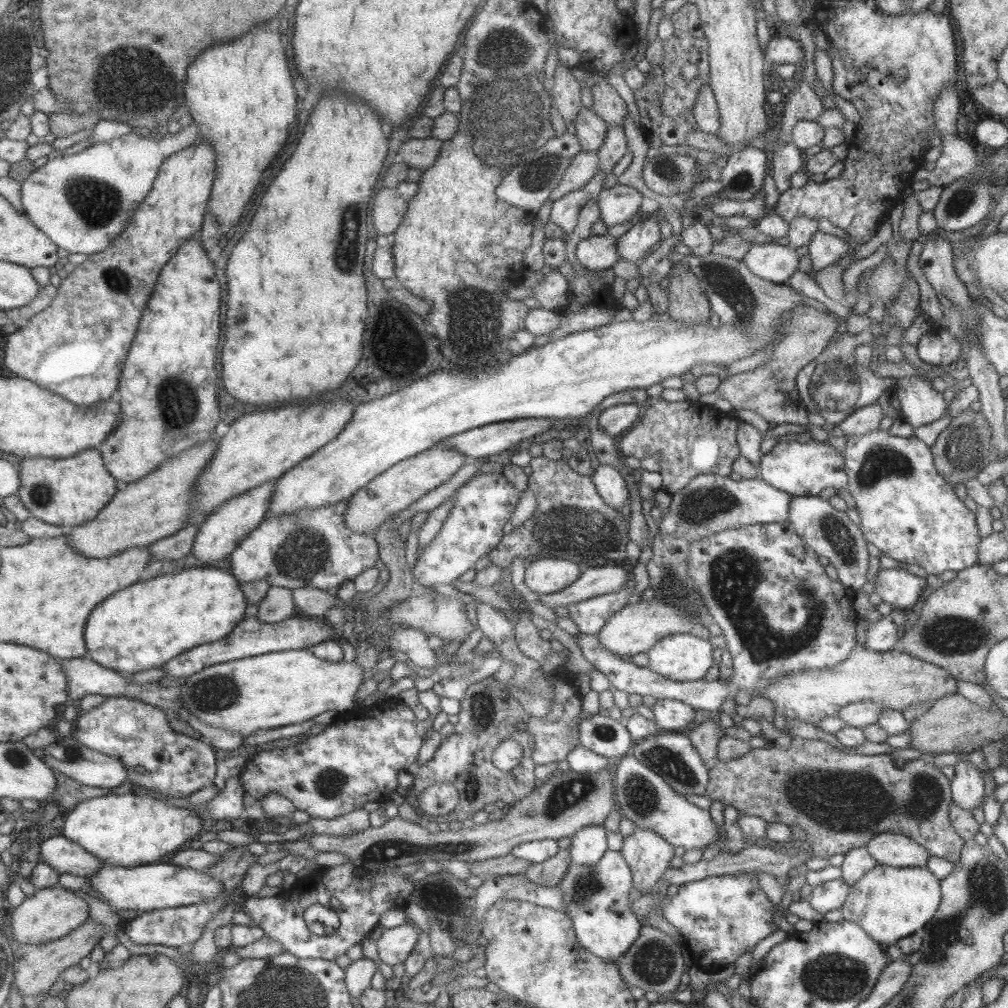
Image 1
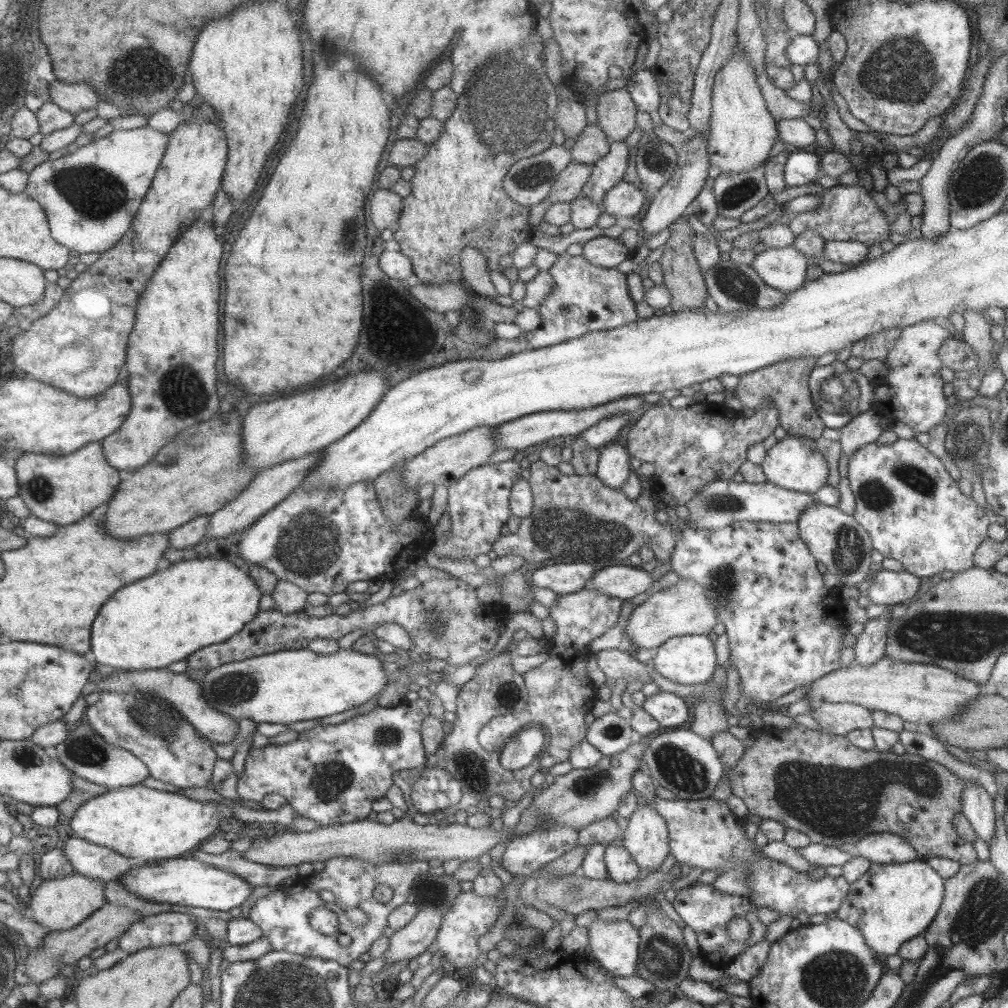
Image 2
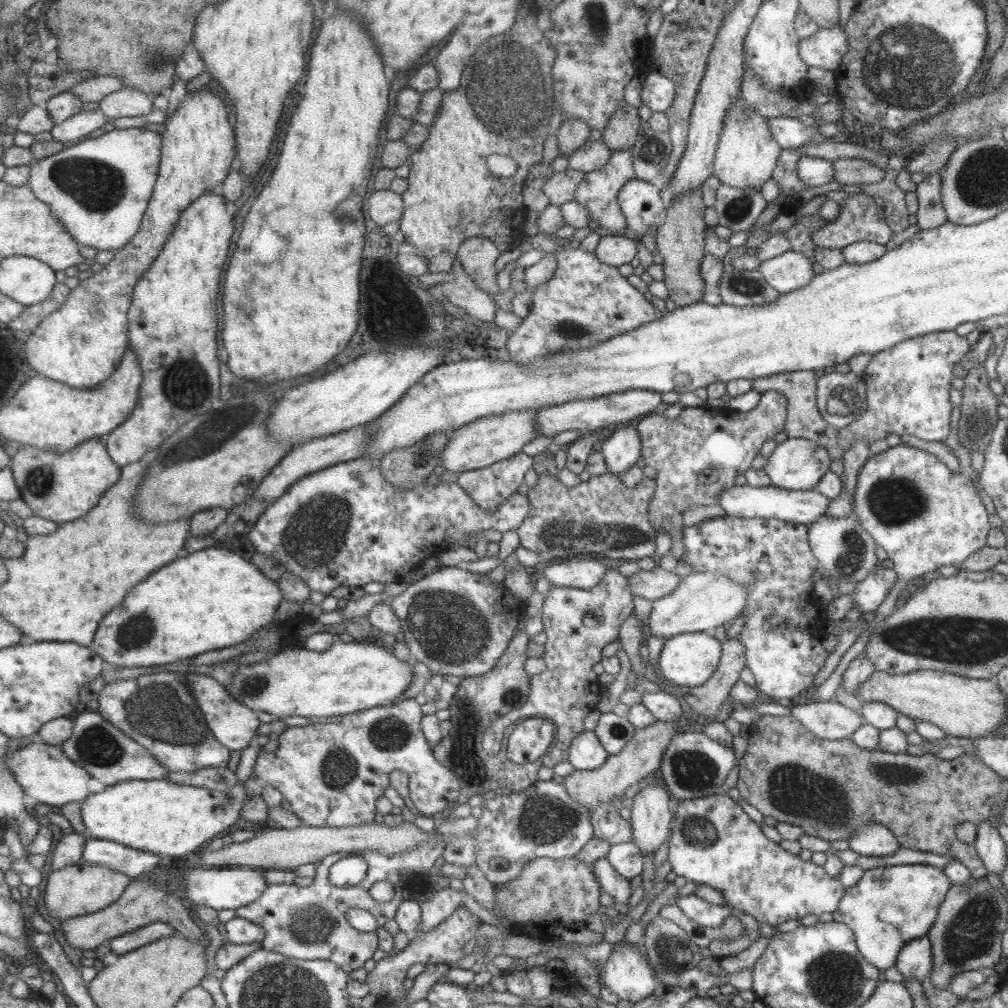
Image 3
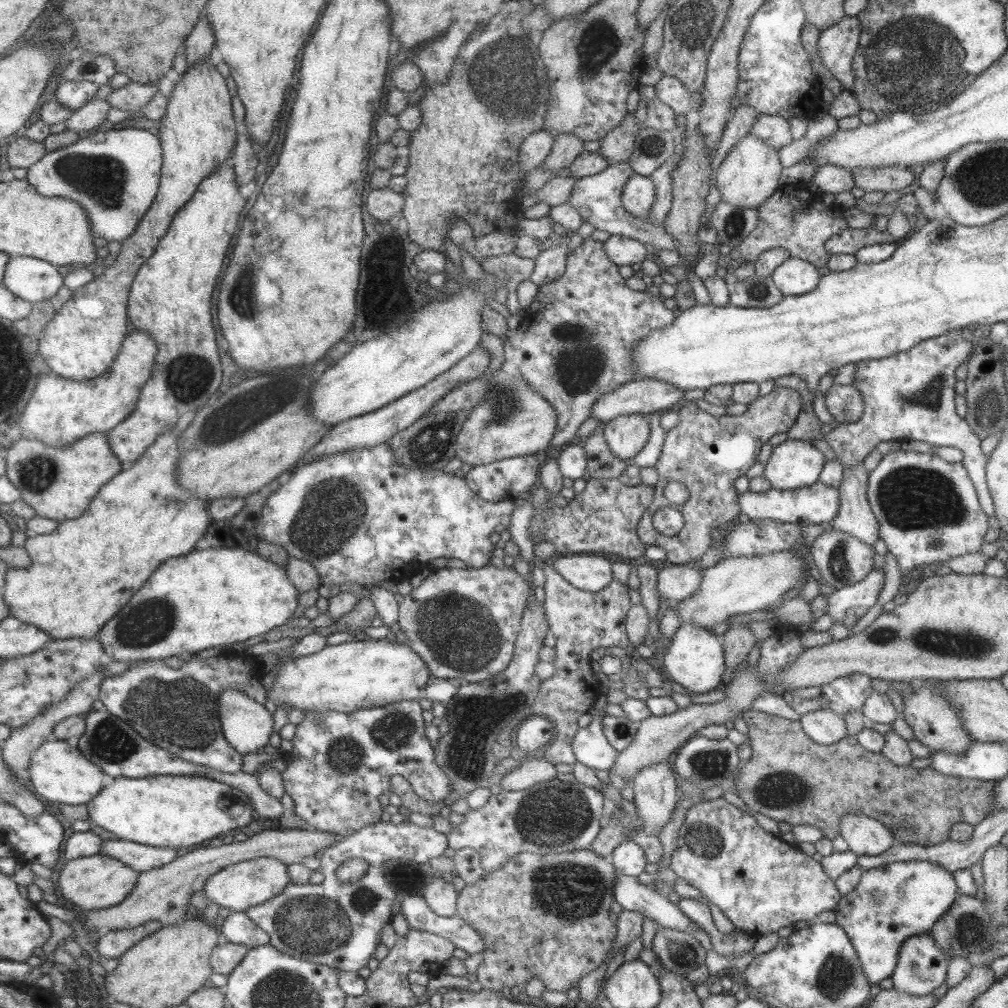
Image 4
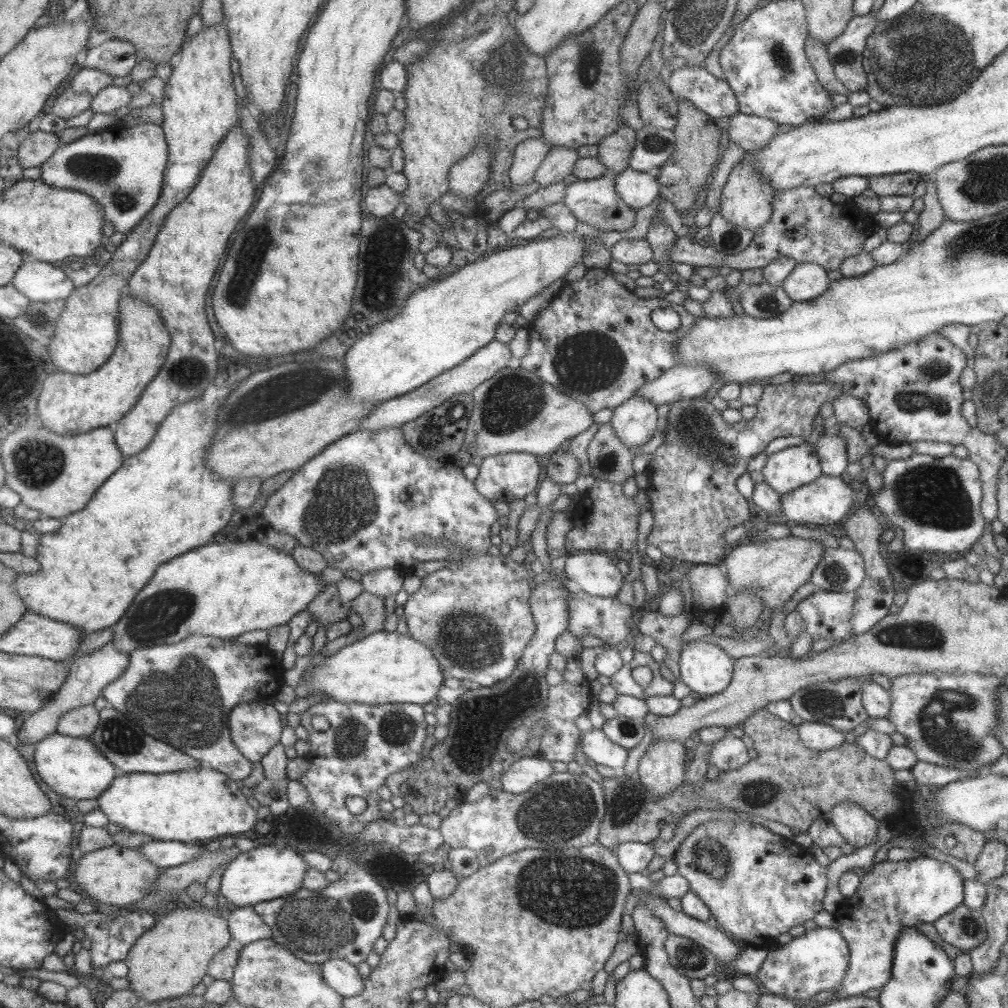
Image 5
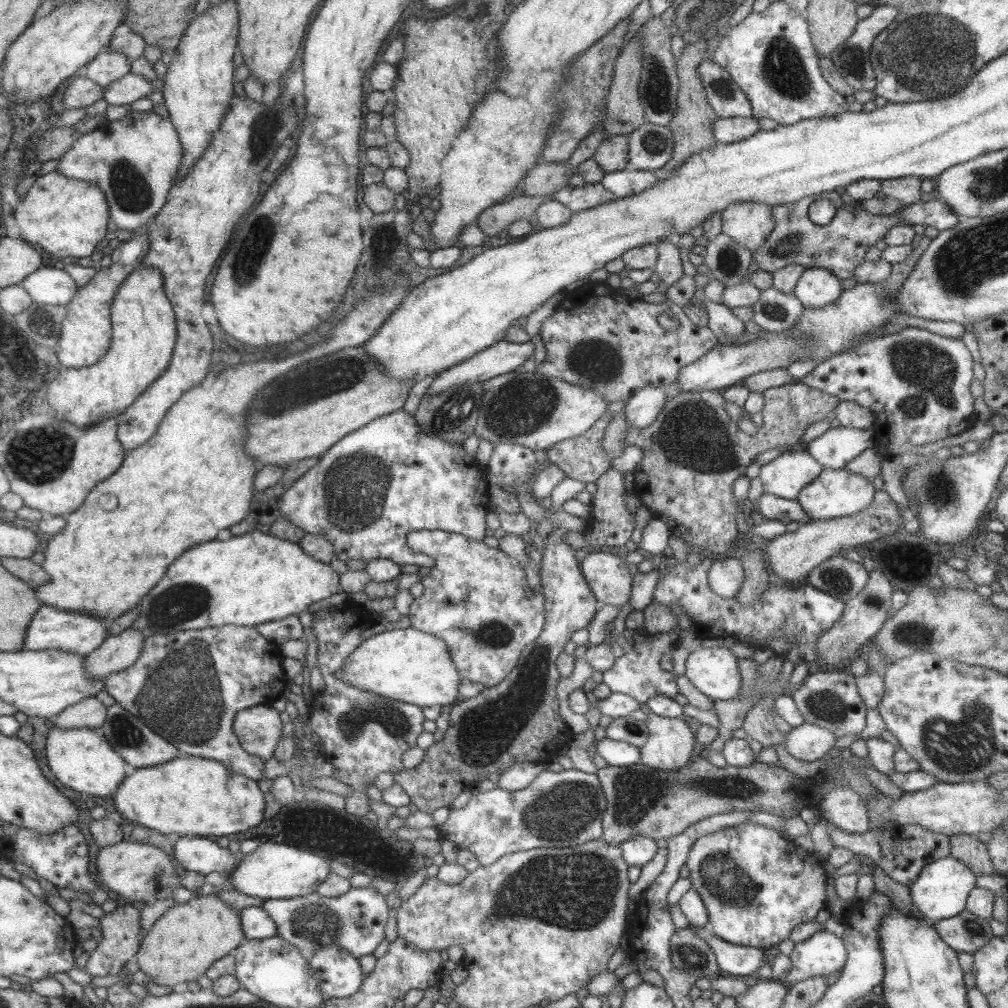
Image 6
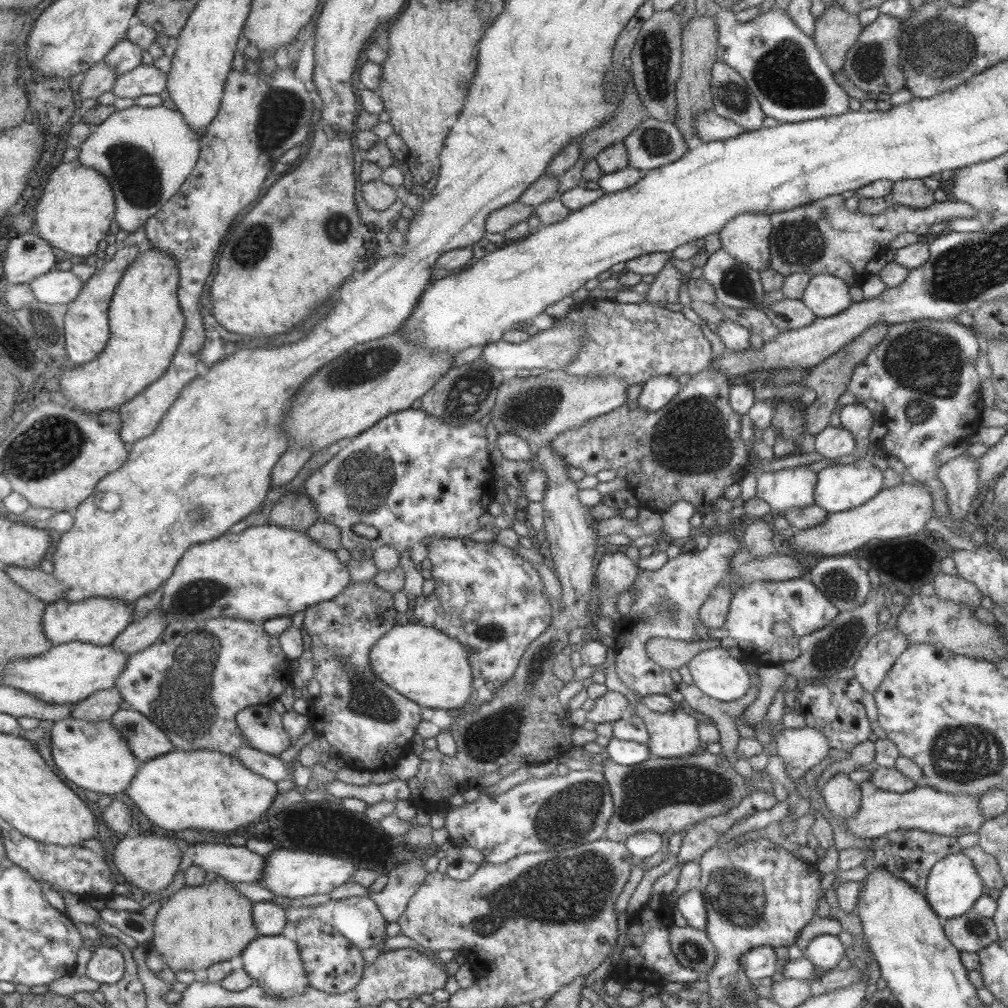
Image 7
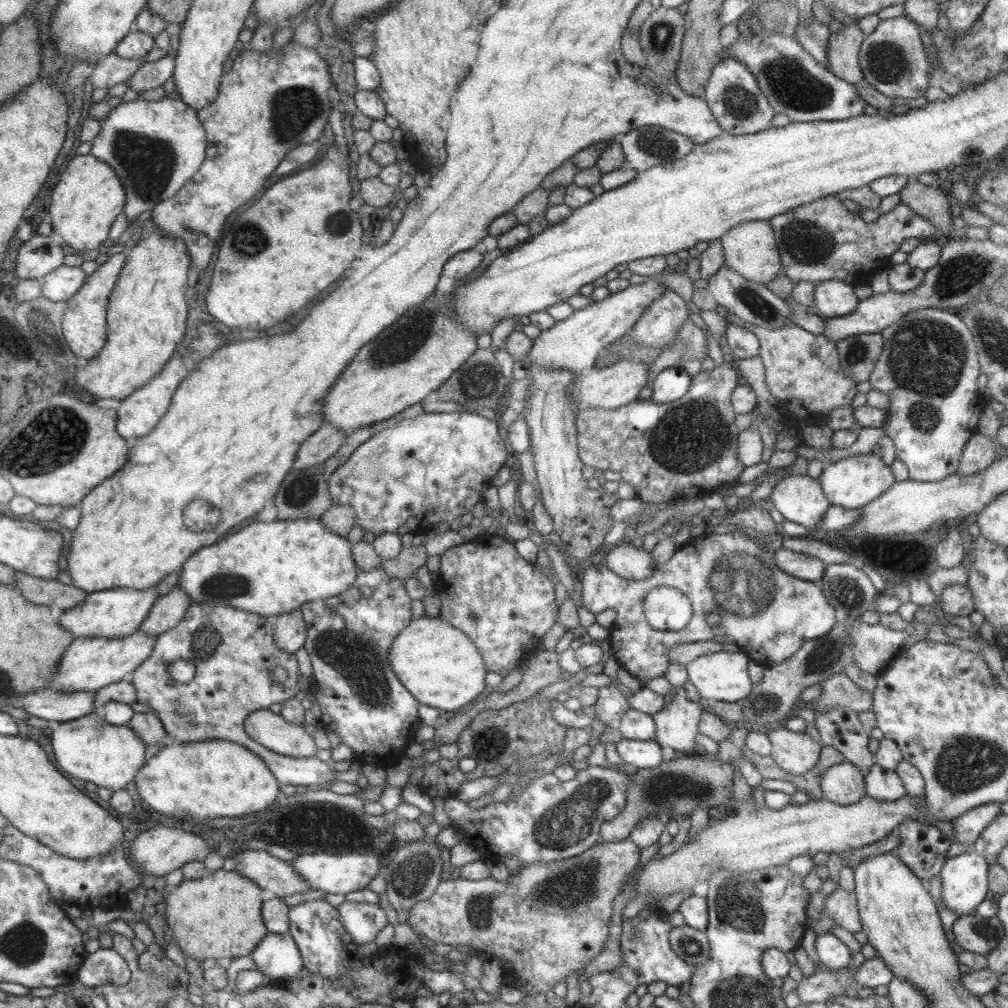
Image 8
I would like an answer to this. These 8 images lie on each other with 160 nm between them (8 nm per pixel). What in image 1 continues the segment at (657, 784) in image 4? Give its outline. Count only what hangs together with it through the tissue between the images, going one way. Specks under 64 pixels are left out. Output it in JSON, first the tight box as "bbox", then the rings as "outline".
{"bbox":[621,828,673,897],"outline":[[[636,828],[623,839],[621,856],[630,868],[632,897],[650,892],[669,868],[673,847],[658,834]]]}

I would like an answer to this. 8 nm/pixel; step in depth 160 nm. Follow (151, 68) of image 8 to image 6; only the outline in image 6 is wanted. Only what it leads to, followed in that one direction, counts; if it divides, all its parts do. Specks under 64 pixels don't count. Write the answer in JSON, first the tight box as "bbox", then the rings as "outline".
{"bbox":[104,73,157,106],"outline":[[[129,73],[106,88],[104,100],[111,106],[123,106],[123,104],[133,104],[135,100],[153,91],[157,90],[153,89],[149,79],[145,79],[142,75]]]}

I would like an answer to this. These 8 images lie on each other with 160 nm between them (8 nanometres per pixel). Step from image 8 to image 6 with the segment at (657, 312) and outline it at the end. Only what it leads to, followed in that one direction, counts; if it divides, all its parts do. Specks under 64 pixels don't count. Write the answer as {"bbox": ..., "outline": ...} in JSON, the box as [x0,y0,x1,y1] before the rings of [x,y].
{"bbox":[652,237,682,286],"outline":[[[665,237],[655,244],[657,251],[656,263],[652,270],[659,276],[659,282],[666,286],[676,283],[682,276],[682,264],[679,260],[679,250]]]}

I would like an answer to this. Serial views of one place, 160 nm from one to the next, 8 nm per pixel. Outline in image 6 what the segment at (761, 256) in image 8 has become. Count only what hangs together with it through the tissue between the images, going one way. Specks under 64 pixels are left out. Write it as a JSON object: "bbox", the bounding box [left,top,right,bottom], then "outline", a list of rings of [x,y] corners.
{"bbox":[721,201,774,252],"outline":[[[741,201],[728,204],[721,212],[721,233],[735,239],[753,252],[774,227],[772,207],[768,204]]]}

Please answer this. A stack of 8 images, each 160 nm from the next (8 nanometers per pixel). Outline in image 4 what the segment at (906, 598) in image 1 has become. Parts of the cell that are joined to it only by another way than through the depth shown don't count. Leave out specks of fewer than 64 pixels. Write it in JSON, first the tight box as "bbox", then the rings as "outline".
{"bbox":[826,568,883,630],"outline":[[[875,568],[855,584],[835,589],[826,595],[826,612],[833,623],[848,630],[877,602],[883,586],[883,568]]]}

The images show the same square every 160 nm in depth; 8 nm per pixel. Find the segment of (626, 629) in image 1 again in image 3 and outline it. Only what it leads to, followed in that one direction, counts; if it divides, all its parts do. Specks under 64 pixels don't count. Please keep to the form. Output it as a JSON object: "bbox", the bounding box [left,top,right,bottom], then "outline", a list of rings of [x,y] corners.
{"bbox":[647,572,746,638],"outline":[[[706,572],[689,573],[679,584],[665,596],[652,600],[652,609],[647,620],[649,632],[653,637],[670,638],[679,634],[693,632],[711,632],[726,622],[734,621],[746,603],[746,586],[741,582],[733,582],[728,576]]]}

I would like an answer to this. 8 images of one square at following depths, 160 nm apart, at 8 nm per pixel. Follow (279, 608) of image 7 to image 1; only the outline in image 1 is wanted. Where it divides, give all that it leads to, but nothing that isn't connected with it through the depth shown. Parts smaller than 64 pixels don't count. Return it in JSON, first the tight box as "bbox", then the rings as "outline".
{"bbox":[85,567,247,675],"outline":[[[193,567],[141,580],[95,607],[85,632],[88,656],[127,675],[160,668],[195,646],[229,635],[245,618],[245,606],[247,599],[240,583],[228,569]]]}

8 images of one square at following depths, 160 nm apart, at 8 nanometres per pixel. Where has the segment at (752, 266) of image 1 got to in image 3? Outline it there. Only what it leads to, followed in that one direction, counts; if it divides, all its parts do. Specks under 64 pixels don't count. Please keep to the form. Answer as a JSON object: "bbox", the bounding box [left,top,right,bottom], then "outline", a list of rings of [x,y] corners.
{"bbox":[757,249,814,295],"outline":[[[789,249],[761,261],[757,269],[765,283],[782,295],[809,284],[814,275],[811,263],[805,255]]]}

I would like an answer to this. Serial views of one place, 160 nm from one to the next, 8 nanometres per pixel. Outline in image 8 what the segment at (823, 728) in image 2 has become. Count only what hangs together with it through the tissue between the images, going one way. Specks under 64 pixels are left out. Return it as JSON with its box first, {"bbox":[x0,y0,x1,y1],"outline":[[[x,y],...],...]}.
{"bbox":[767,726,822,775],"outline":[[[775,726],[768,729],[767,738],[771,743],[770,757],[787,774],[803,775],[818,762],[822,744],[805,731],[793,732]]]}

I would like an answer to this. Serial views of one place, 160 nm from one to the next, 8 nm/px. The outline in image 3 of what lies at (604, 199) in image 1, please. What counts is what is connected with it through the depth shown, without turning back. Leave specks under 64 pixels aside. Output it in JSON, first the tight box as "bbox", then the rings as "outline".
{"bbox":[616,179,666,234],"outline":[[[639,179],[628,180],[616,194],[616,201],[626,226],[642,234],[649,228],[661,226],[666,215],[666,202],[653,184]]]}

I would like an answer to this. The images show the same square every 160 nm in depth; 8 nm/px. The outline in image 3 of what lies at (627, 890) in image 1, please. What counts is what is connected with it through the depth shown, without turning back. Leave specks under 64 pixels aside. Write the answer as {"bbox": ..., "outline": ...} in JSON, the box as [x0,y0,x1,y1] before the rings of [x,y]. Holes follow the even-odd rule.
{"bbox":[601,840,662,1004],"outline":[[[630,840],[612,844],[604,857],[623,878],[630,879],[641,874],[643,856],[641,850]],[[625,939],[614,943],[611,955],[602,966],[601,976],[602,986],[617,996],[617,1000],[627,1000],[631,1004],[644,1002],[655,988],[662,984],[661,980],[657,980],[654,972],[651,971],[646,958],[638,953],[633,943],[627,943]]]}

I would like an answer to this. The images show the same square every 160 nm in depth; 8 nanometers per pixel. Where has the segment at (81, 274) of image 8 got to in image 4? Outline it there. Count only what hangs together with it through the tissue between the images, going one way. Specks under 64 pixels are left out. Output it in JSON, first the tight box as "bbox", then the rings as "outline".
{"bbox":[3,256,65,303],"outline":[[[12,256],[3,283],[17,297],[35,303],[55,296],[65,285],[64,278],[48,260]]]}

